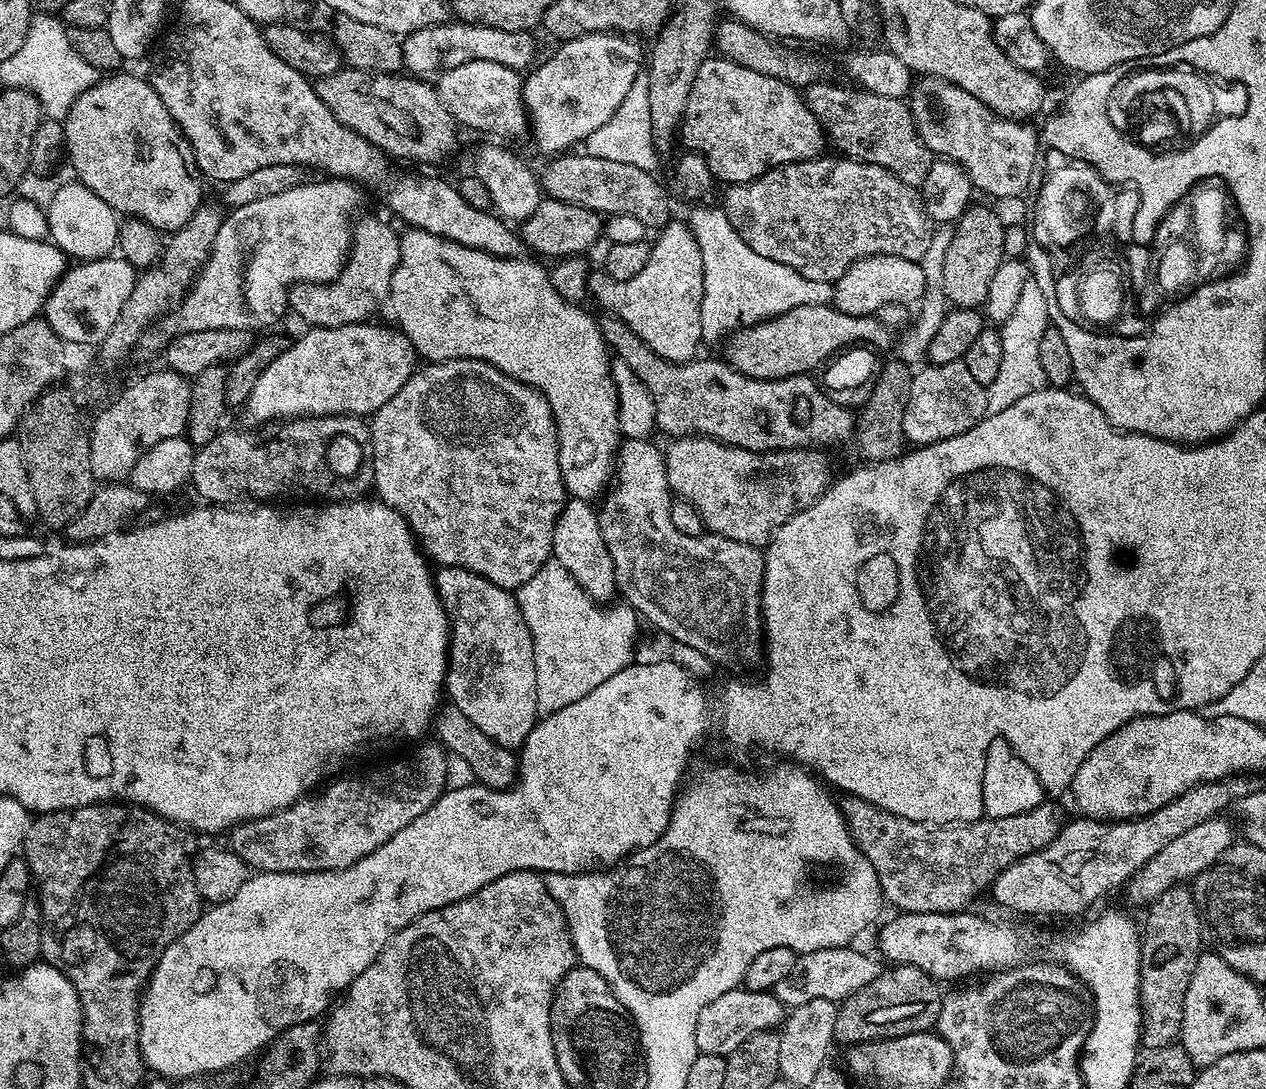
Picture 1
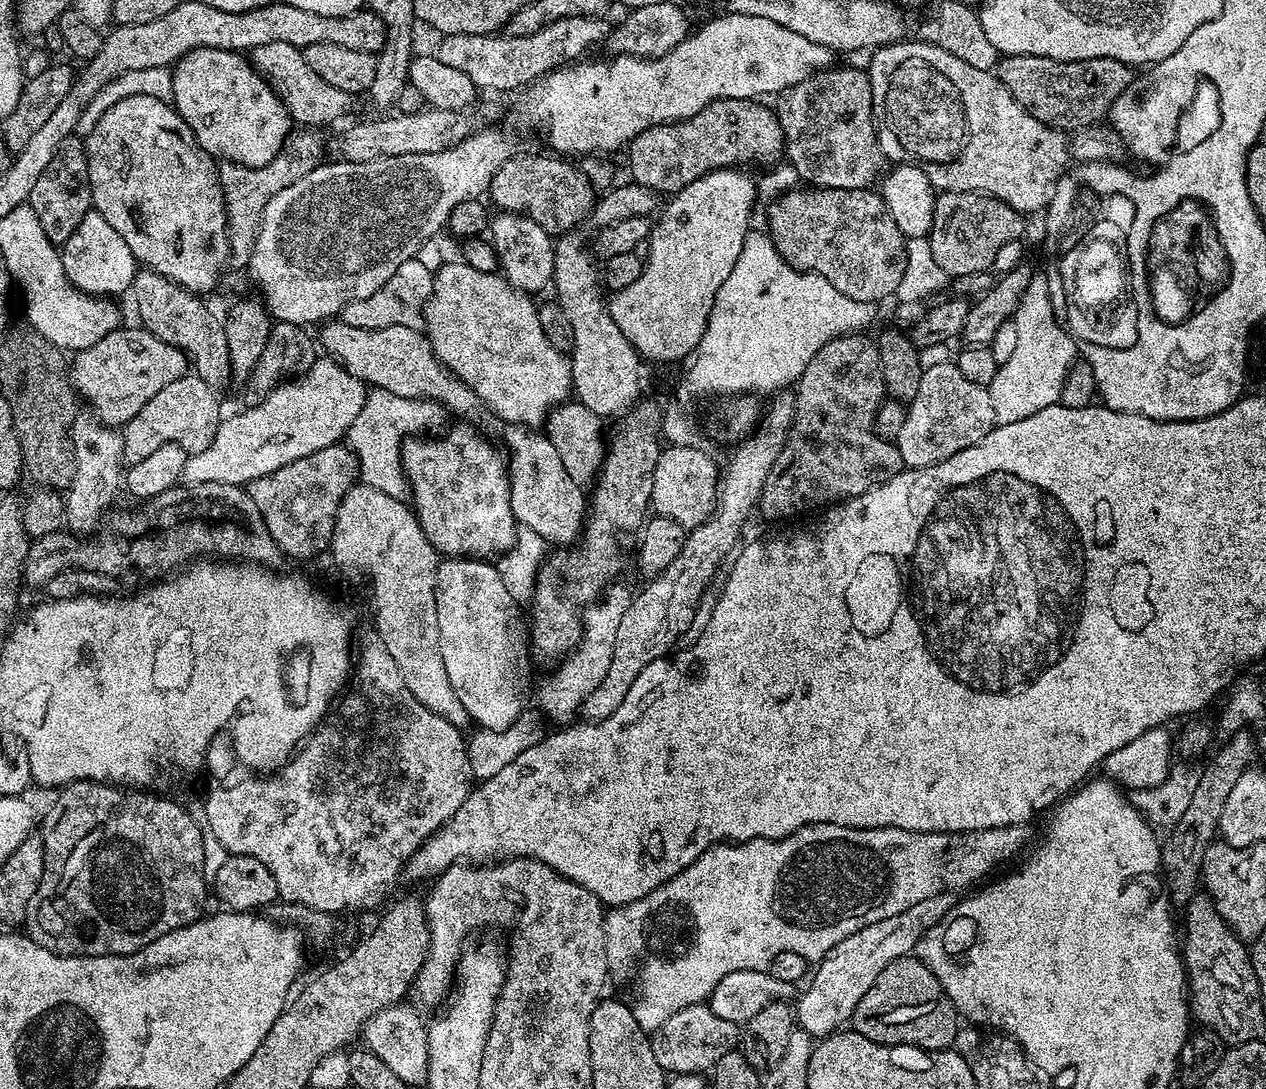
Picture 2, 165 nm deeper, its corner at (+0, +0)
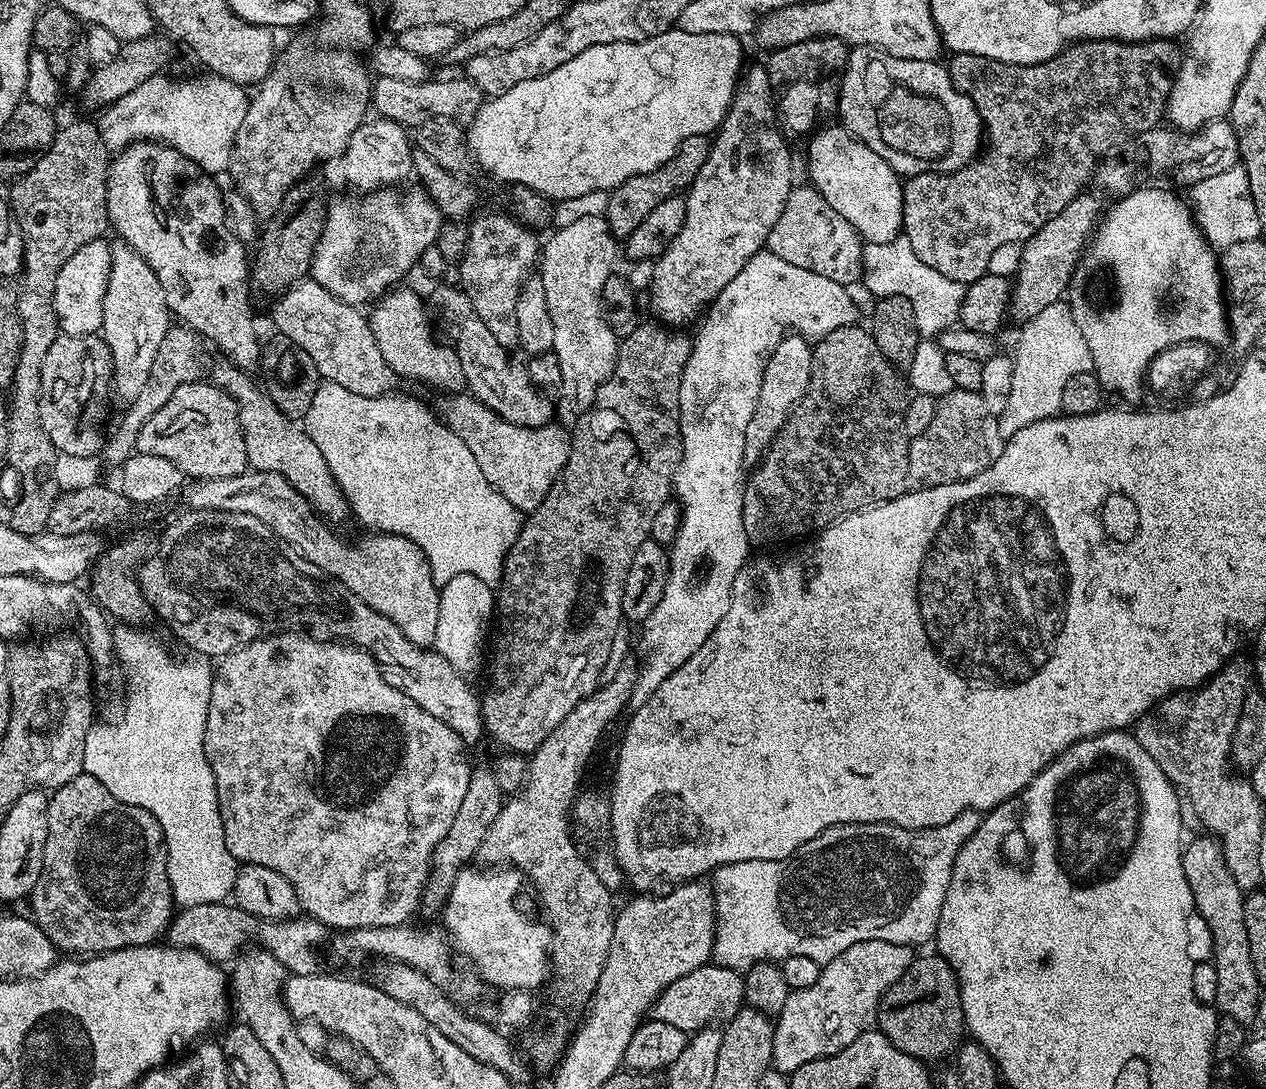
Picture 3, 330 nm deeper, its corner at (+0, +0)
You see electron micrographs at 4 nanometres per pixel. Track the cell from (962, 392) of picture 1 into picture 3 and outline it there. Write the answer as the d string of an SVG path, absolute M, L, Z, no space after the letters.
M953 388L936 401L934 422L922 430L922 434L911 437L908 446L908 484L916 488L933 488L950 482L958 482L966 478L974 478L974 474L982 474L986 466L990 466L1002 454L1005 439L999 434L999 422L990 410L986 410L986 402L982 402L979 392Z

